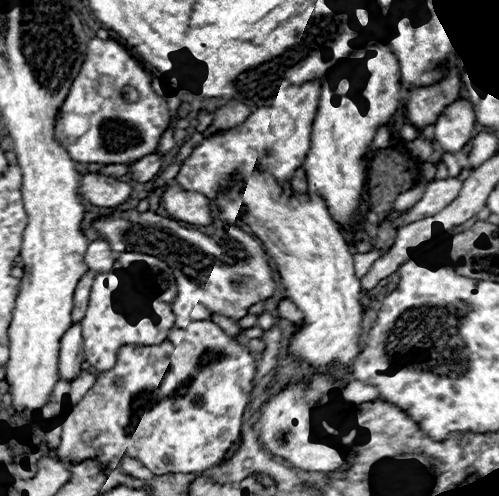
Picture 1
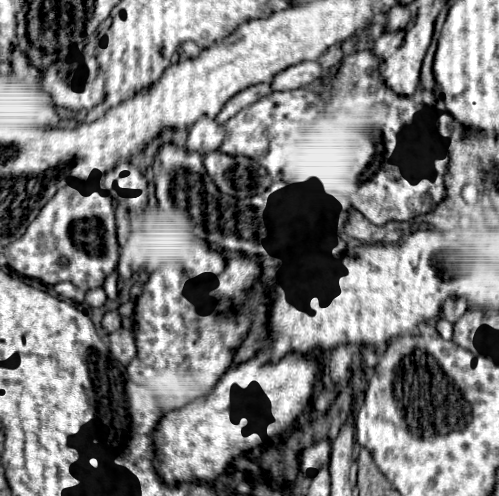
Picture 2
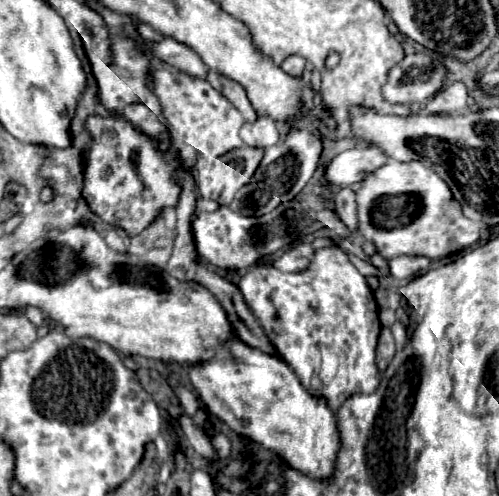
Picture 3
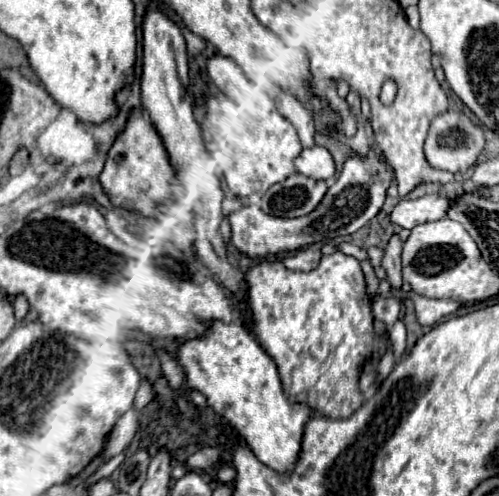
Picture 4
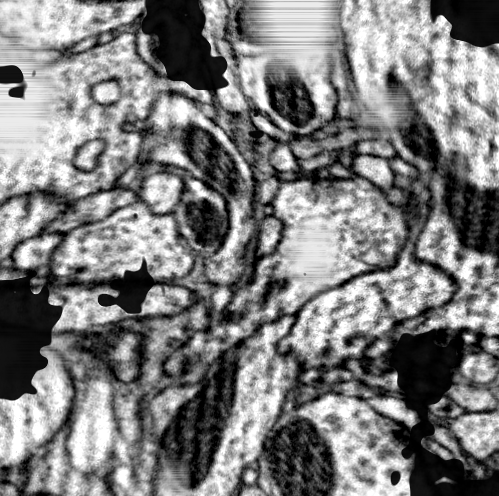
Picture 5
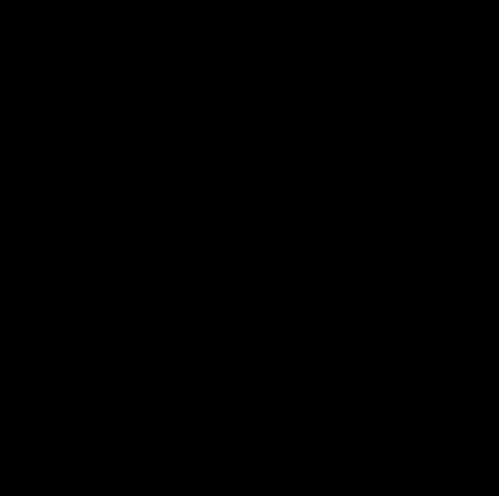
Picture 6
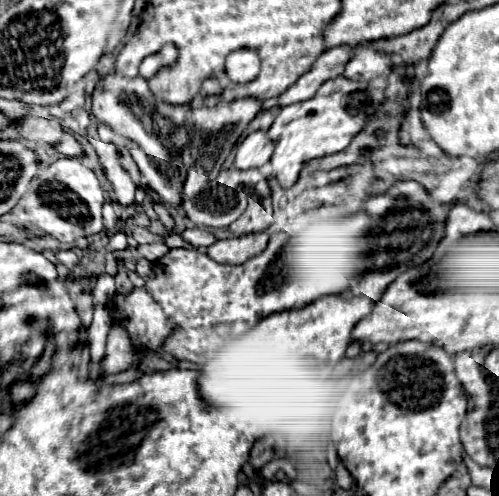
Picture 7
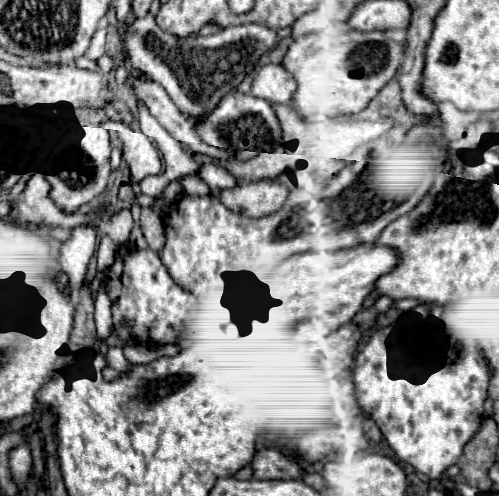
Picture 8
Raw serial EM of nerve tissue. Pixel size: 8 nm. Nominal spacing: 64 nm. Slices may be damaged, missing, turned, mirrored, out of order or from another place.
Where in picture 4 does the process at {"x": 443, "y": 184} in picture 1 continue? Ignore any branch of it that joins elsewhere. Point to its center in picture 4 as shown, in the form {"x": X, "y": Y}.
{"x": 152, "y": 495}

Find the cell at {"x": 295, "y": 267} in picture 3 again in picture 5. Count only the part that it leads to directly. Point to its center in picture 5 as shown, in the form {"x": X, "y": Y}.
{"x": 268, "y": 237}

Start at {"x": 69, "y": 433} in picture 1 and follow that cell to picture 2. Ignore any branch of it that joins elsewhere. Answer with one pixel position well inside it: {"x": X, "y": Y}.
{"x": 376, "y": 152}

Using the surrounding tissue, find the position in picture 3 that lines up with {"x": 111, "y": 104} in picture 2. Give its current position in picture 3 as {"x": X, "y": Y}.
{"x": 380, "y": 101}

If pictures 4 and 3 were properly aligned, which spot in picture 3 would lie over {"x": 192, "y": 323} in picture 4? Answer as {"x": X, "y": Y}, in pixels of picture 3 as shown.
{"x": 181, "y": 338}

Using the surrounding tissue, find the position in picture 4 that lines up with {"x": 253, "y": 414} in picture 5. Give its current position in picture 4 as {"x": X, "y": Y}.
{"x": 91, "y": 311}

